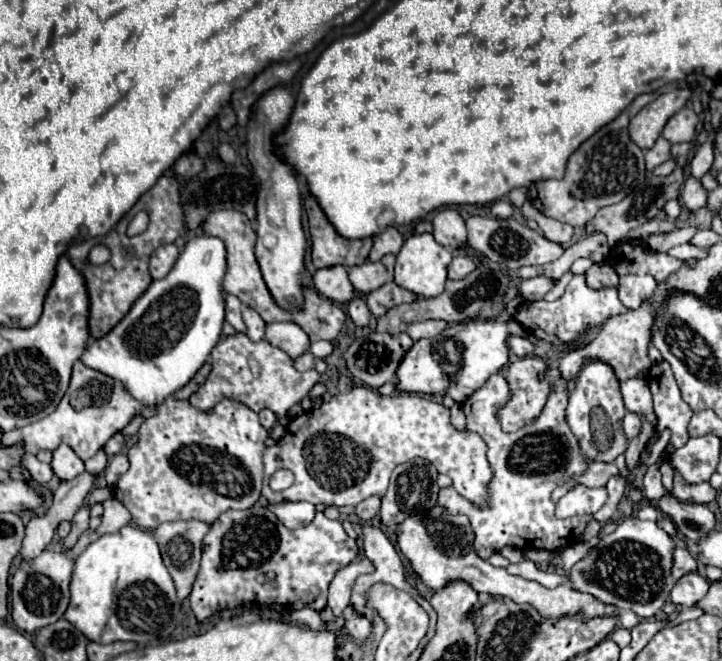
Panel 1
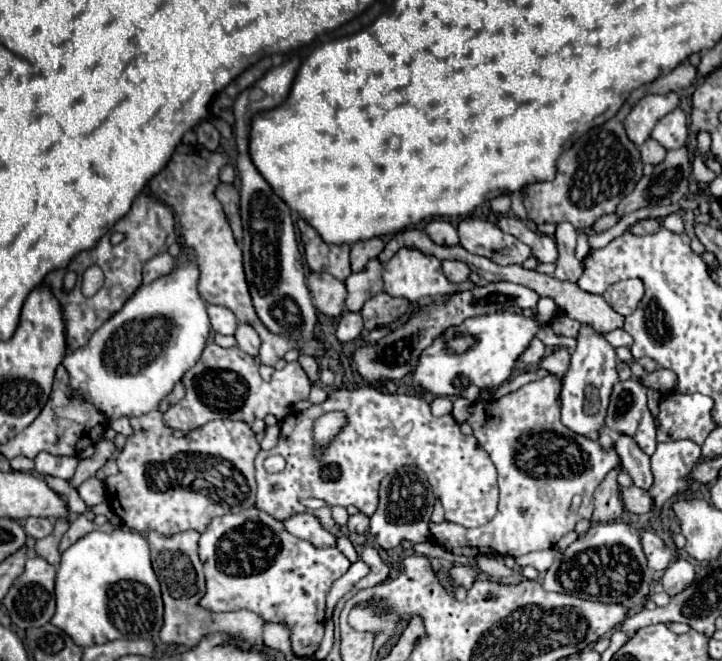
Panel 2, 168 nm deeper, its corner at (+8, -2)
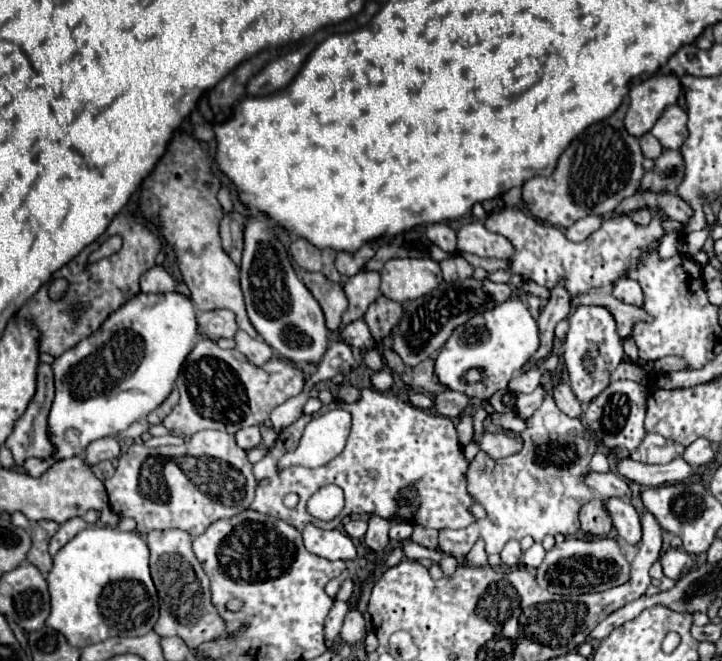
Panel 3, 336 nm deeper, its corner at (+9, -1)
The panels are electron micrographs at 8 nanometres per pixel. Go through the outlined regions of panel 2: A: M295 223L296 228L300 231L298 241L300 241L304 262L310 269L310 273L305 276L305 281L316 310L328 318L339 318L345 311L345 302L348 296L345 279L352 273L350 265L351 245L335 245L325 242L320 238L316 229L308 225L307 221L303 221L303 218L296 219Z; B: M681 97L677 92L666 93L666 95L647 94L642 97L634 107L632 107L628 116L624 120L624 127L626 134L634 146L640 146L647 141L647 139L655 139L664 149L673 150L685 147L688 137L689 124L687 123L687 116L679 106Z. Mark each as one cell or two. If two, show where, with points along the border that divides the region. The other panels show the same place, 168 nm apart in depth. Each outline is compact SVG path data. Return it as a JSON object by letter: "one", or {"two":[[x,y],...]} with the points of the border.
{"A":{"two":[[310,272],[329,272],[344,282]]},"B":{"two":[[678,107],[665,114],[653,126],[650,134],[651,137]]}}

